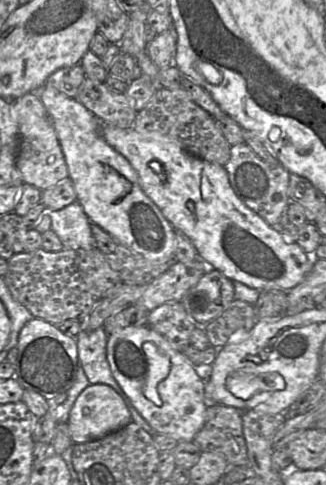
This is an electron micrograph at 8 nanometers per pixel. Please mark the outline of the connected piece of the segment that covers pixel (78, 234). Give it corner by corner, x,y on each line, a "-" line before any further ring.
73,202
59,210
52,210
51,230
55,232
65,249
90,250
96,247
91,234
90,220
79,202

